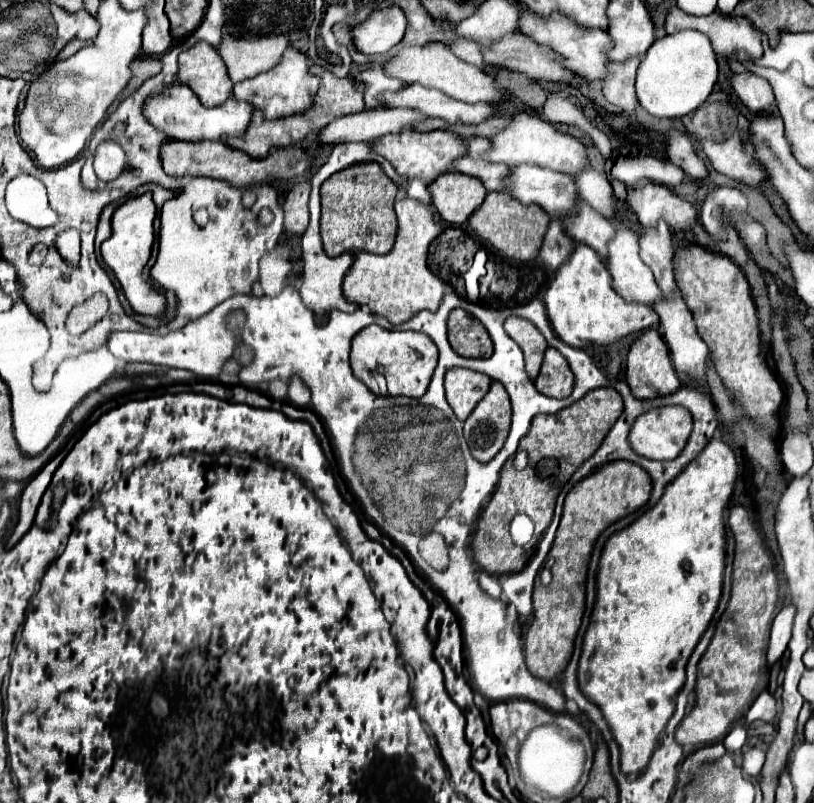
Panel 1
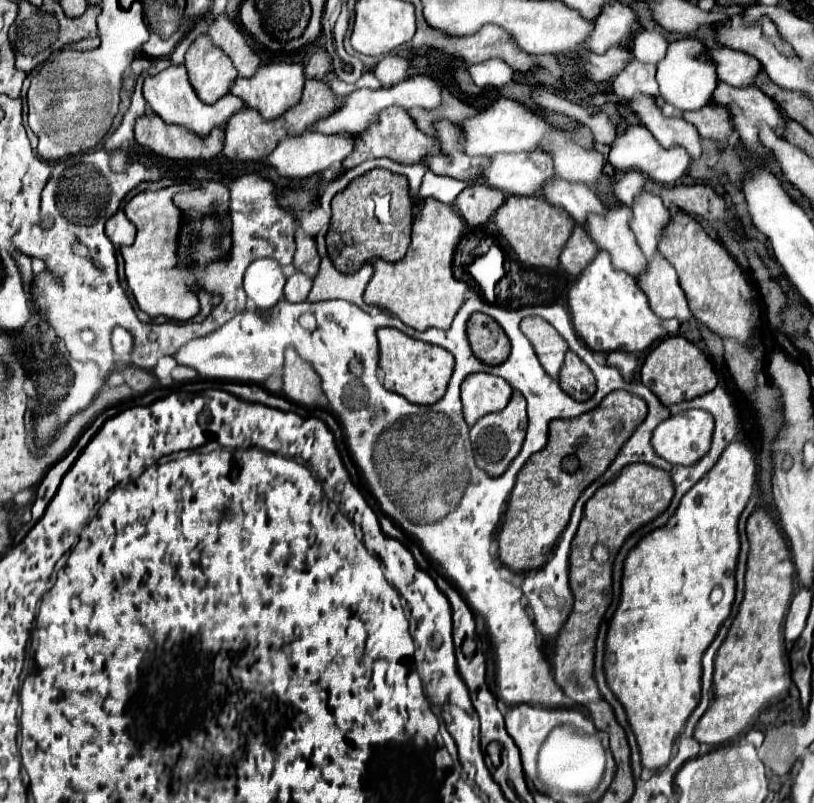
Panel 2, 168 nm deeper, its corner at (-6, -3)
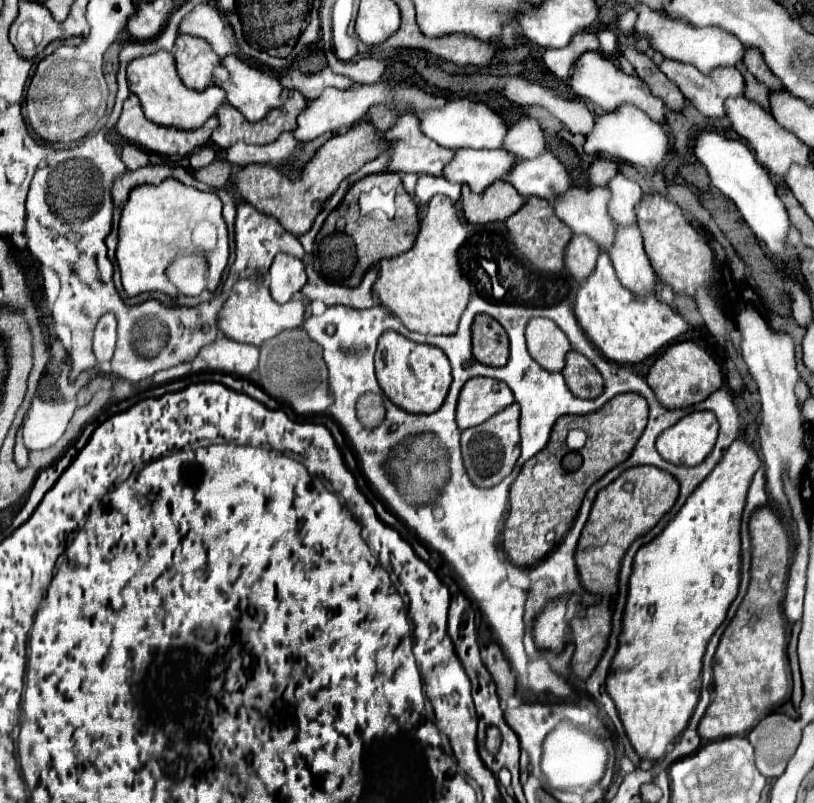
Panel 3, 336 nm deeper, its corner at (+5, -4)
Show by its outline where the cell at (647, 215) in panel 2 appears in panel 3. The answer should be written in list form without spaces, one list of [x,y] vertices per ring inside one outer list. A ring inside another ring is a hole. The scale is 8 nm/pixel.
[[[619,173],[609,181],[609,191],[611,191],[611,201],[609,201],[611,219],[619,225],[635,223],[637,221],[635,205],[643,199],[641,187]]]

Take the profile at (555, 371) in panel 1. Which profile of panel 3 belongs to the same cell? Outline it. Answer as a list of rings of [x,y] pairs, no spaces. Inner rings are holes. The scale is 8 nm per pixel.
[[[577,351],[567,353],[567,365],[563,369],[565,381],[573,395],[581,399],[599,397],[603,393],[603,377],[601,373],[589,363],[589,359]]]

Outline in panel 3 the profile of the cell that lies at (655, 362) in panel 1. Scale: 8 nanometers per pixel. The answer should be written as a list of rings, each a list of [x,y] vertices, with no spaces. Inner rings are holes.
[[[683,341],[667,347],[653,367],[649,369],[647,383],[655,391],[657,399],[667,407],[667,409],[681,409],[695,405],[699,401],[705,401],[709,393],[717,391],[723,387],[723,373],[719,363],[697,343],[693,341]]]

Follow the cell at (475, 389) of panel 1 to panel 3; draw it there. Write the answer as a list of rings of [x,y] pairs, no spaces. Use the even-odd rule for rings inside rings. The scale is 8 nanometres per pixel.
[[[473,377],[461,389],[457,403],[457,425],[461,431],[481,425],[513,401],[513,393],[505,383],[489,377]]]

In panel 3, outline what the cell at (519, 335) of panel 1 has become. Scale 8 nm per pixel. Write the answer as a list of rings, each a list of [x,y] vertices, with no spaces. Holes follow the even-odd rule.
[[[535,317],[529,321],[527,331],[529,355],[547,371],[561,371],[565,367],[565,355],[571,349],[567,335],[547,317]]]

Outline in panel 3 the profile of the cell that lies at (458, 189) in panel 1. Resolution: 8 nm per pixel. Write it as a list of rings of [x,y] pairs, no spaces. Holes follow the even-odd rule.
[[[497,181],[479,195],[469,191],[469,187],[463,187],[461,199],[465,219],[473,225],[505,221],[525,205],[525,197],[521,197],[507,181]]]

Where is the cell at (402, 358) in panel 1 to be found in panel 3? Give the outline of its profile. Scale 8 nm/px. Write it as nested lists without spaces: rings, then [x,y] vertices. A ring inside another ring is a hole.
[[[387,331],[379,341],[375,353],[375,373],[383,393],[389,397],[391,403],[407,413],[417,415],[437,411],[445,401],[451,383],[451,365],[441,349],[425,343],[413,343],[395,331]]]

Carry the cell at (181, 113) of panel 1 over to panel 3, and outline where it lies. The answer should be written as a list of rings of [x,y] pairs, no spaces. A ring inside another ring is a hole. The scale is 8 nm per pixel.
[[[157,51],[153,55],[137,57],[127,65],[129,89],[139,97],[145,117],[161,127],[173,129],[197,129],[225,103],[225,91],[217,85],[209,85],[203,91],[195,91],[183,85],[177,75],[173,53]]]

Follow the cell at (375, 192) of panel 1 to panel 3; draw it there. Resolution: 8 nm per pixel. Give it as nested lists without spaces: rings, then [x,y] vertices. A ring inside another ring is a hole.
[[[375,173],[369,175],[361,181],[357,181],[347,195],[343,197],[341,205],[325,219],[317,239],[315,239],[315,267],[317,271],[335,285],[345,285],[345,287],[357,287],[361,277],[365,277],[365,271],[379,263],[385,257],[395,257],[409,247],[413,247],[415,237],[419,231],[419,217],[417,217],[417,205],[415,201],[407,195],[407,191],[401,185],[401,177],[397,173]],[[373,188],[379,188],[381,191],[388,193],[392,190],[397,191],[397,213],[391,219],[384,210],[376,208],[376,215],[371,217],[361,217],[359,215],[359,195],[363,191],[371,191]]]

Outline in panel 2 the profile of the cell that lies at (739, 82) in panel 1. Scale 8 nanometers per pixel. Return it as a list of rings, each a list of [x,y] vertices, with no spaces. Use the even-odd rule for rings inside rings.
[[[720,48],[720,50],[710,50],[712,60],[718,64],[718,78],[734,88],[744,88],[744,86],[754,86],[756,76],[760,74],[762,66],[756,58],[732,50],[732,48]]]

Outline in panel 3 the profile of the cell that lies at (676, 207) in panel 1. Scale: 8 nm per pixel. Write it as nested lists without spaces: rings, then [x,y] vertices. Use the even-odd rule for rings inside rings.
[[[597,159],[589,165],[589,181],[593,185],[607,187],[607,183],[609,183],[609,179],[613,179],[613,175],[617,175],[617,163],[615,161]]]

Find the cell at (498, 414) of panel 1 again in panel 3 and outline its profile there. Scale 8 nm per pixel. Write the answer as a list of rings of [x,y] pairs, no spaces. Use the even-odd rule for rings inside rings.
[[[513,403],[501,413],[495,413],[485,423],[465,429],[461,433],[461,451],[467,475],[477,487],[495,487],[501,483],[515,467],[521,447],[519,447],[519,405]]]

